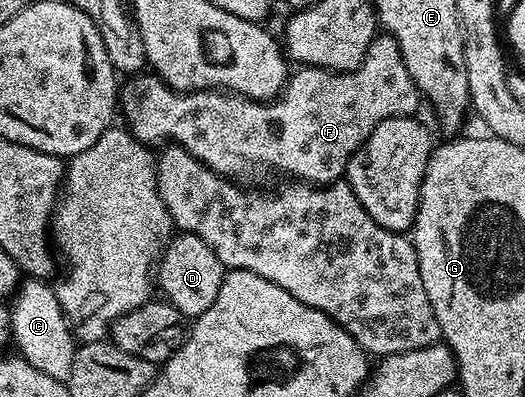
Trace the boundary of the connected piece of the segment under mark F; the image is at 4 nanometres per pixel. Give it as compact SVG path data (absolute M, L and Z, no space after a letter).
M382 32L366 49L361 64L354 70L335 72L321 66L302 66L289 75L282 93L273 100L256 102L244 94L220 90L188 90L179 92L163 82L153 72L131 77L120 90L120 114L126 117L125 125L143 144L169 140L183 146L192 156L205 163L218 174L231 180L262 178L270 169L290 174L291 179L316 186L328 186L345 175L350 157L368 140L368 136L384 120L405 118L415 113L420 95L400 54L396 40Z

